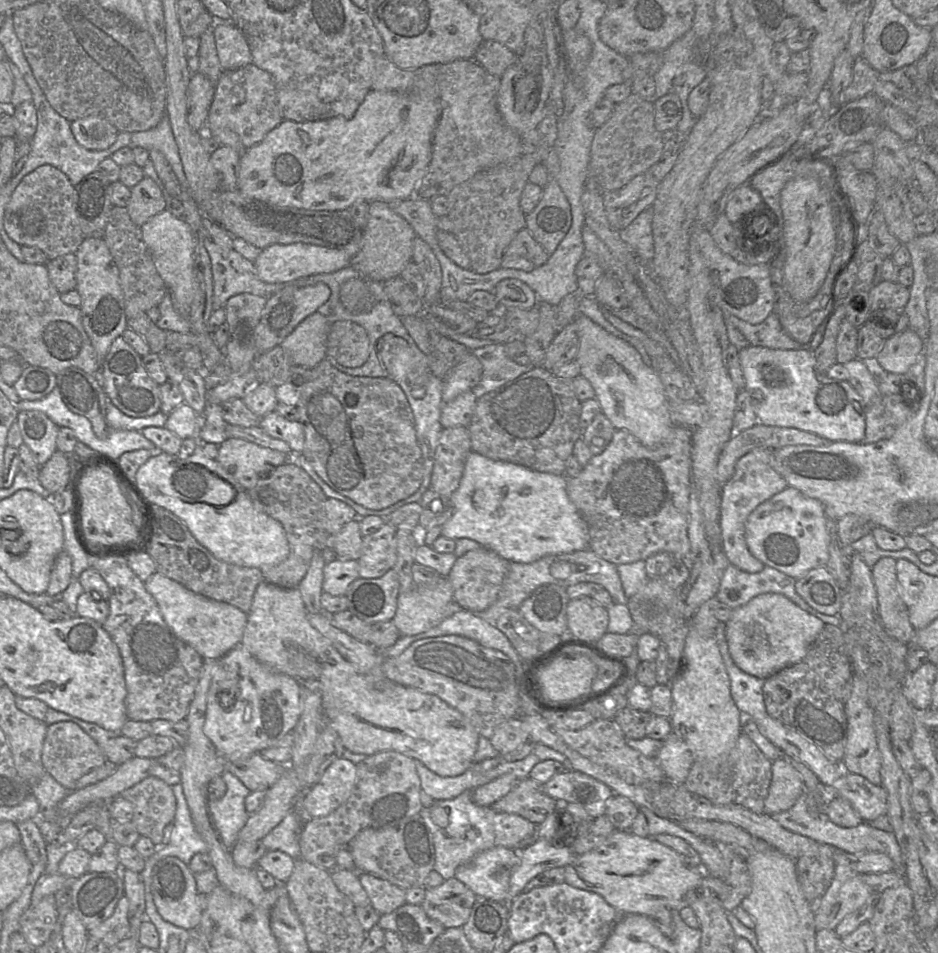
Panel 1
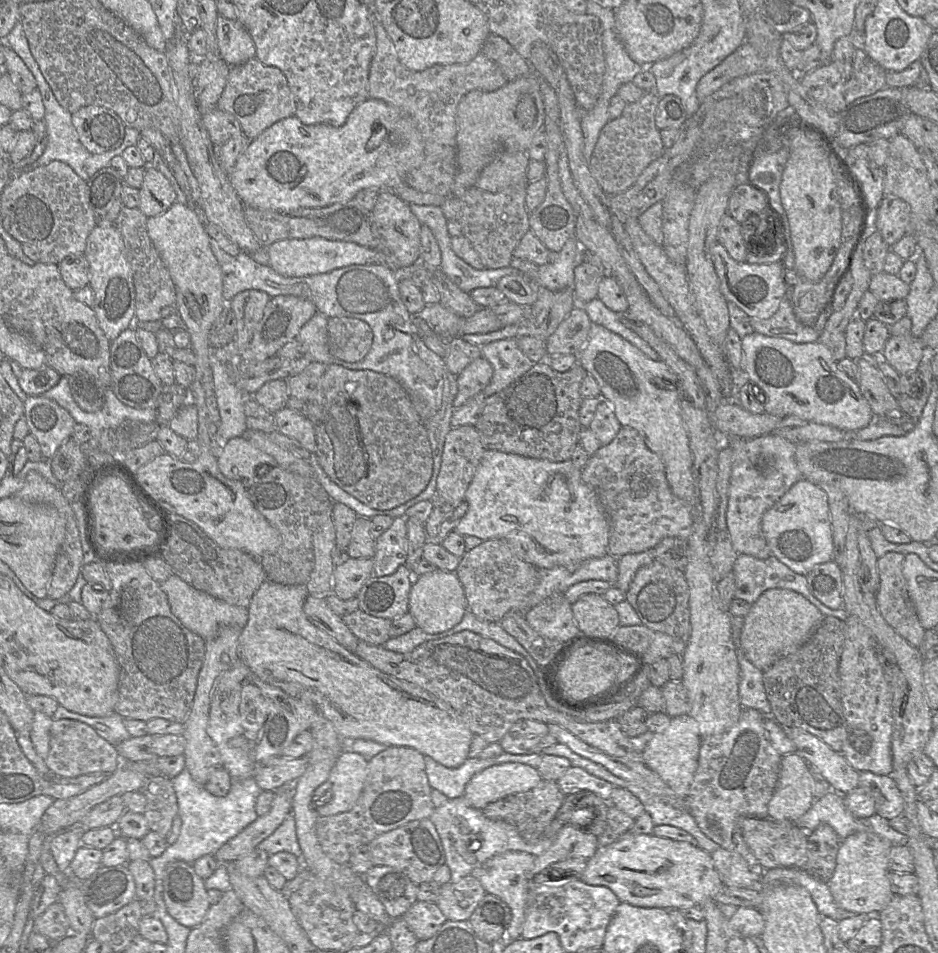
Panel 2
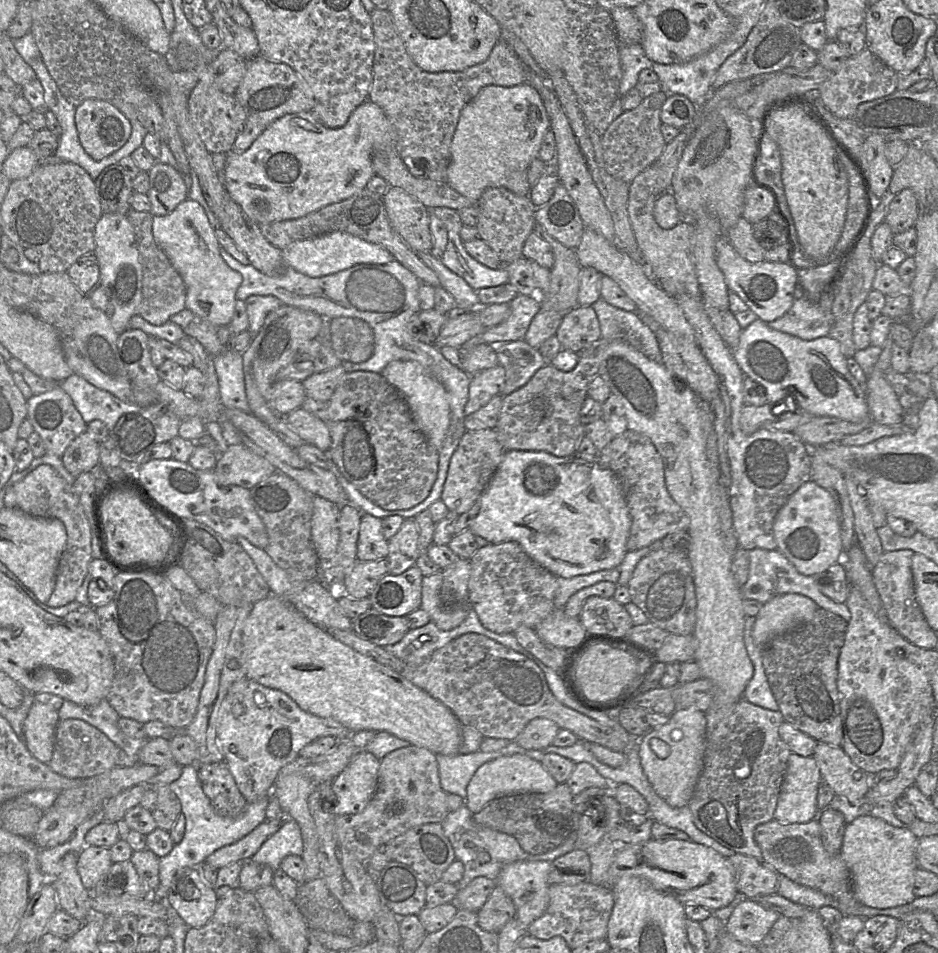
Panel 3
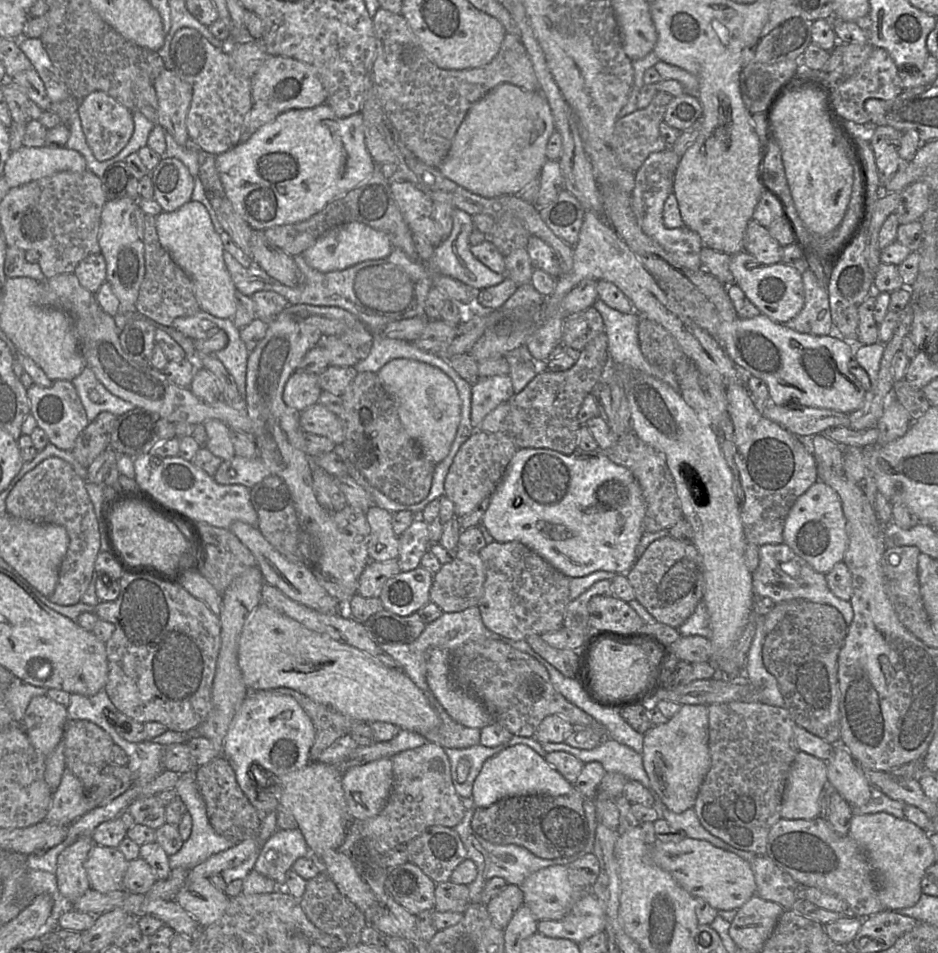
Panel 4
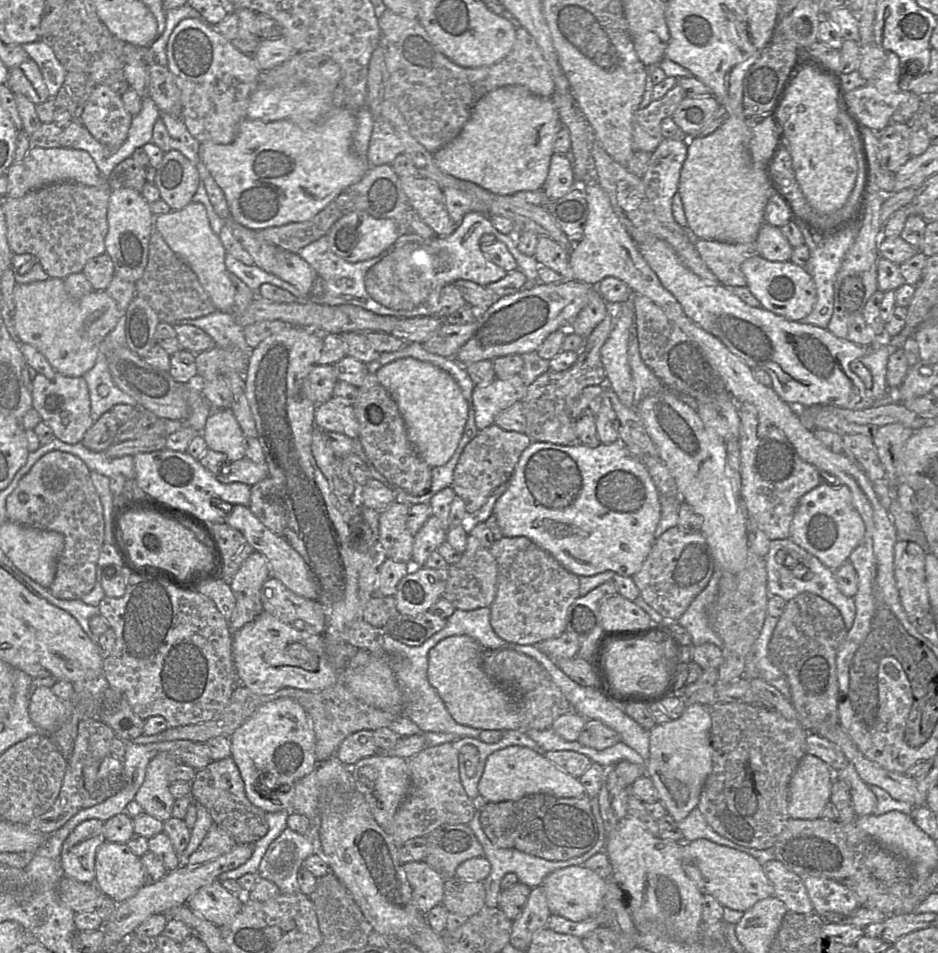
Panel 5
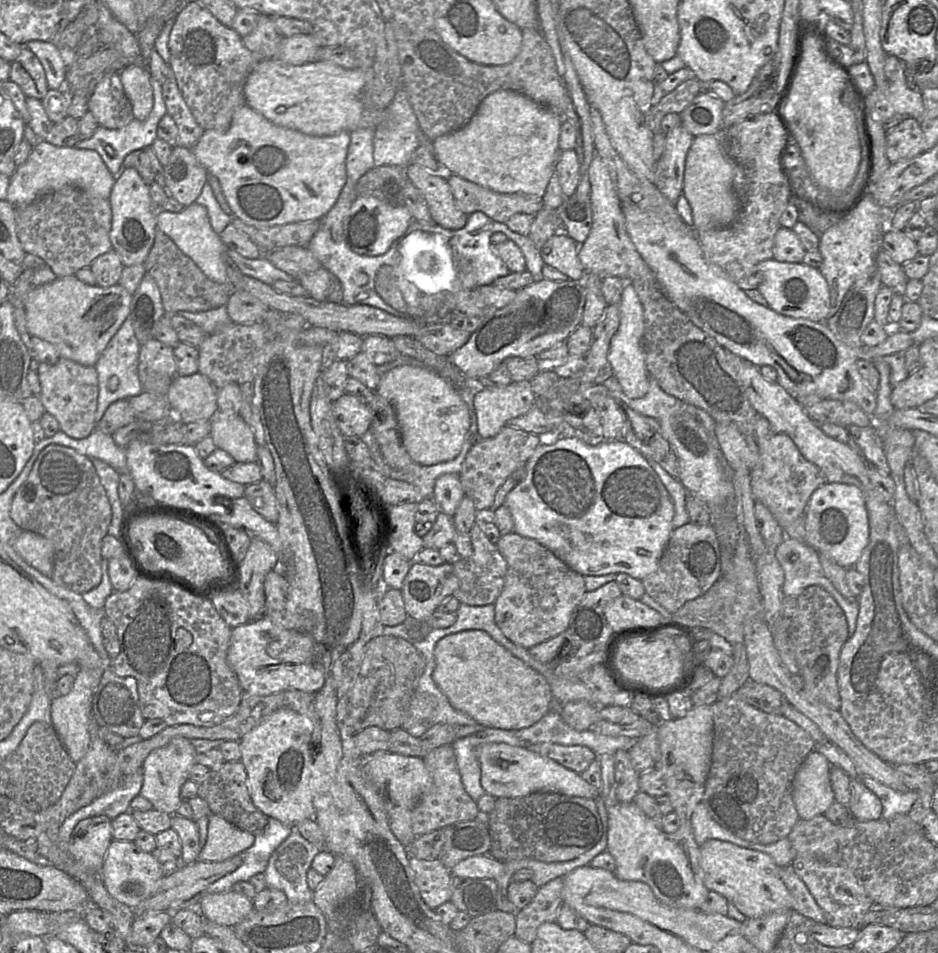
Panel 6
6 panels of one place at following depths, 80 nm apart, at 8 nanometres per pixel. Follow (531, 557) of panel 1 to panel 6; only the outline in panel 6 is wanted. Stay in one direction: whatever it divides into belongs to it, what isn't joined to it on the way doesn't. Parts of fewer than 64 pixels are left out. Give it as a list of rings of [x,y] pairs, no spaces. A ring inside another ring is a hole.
[[[577,437],[559,438],[555,443],[550,445],[540,444],[525,463],[525,469],[526,473],[524,478],[507,494],[504,502],[504,505],[509,509],[513,518],[513,532],[534,539],[552,551],[572,570],[583,576],[625,573],[633,578],[643,580],[657,570],[660,558],[674,530],[674,505],[658,474],[648,459],[639,451],[623,439],[602,440],[597,445],[589,445]]]

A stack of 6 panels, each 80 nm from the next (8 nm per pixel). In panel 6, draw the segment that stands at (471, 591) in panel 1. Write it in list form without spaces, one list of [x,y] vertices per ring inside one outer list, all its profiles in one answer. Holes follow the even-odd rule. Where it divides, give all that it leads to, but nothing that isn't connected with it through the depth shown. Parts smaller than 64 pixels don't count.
[[[515,532],[508,533],[501,538],[496,543],[499,552],[502,554],[507,563],[507,572],[505,576],[505,582],[503,589],[496,599],[495,606],[495,622],[502,633],[515,645],[530,649],[542,642],[545,642],[559,634],[565,632],[570,623],[571,615],[576,608],[576,606],[581,602],[585,594],[587,593],[584,576],[572,570],[567,564],[565,564],[561,559],[559,559],[552,551],[535,541],[534,539],[521,536]]]

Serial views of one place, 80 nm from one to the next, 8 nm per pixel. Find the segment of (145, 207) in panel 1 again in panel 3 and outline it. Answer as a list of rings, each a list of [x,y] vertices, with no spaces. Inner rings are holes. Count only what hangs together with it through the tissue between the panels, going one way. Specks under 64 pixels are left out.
[[[157,161],[148,171],[150,187],[146,195],[153,216],[171,213],[188,198],[188,188],[180,171],[166,163]]]

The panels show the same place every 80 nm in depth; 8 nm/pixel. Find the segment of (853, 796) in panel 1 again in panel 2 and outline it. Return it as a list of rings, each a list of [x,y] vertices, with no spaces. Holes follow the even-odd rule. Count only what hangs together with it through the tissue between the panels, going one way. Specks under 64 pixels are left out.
[[[860,772],[859,788],[867,788],[875,798],[875,813],[889,820],[904,812],[904,799],[895,781],[890,775],[877,775]]]

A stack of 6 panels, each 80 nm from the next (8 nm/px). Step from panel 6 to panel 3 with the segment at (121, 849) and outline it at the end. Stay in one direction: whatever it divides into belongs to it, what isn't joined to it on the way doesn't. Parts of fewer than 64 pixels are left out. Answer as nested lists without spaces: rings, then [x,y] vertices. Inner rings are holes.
[[[85,845],[79,852],[77,872],[85,888],[92,889],[106,875],[113,864],[109,848]]]

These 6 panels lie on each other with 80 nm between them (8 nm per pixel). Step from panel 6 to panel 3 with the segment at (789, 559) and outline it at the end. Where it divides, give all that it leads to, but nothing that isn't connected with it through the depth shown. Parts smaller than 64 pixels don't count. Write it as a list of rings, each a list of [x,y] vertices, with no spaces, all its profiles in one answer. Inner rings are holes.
[[[755,548],[750,550],[748,554],[748,579],[741,587],[741,594],[744,599],[757,600],[764,604],[776,596],[786,593],[797,593],[809,597],[819,607],[841,616],[847,622],[851,619],[851,612],[846,603],[835,602],[824,595],[817,587],[813,577],[801,574],[778,549]]]

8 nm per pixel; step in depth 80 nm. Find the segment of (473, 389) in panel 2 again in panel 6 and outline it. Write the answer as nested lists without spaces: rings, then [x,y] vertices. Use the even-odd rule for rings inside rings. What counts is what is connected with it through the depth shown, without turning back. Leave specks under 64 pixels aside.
[[[512,381],[501,387],[485,387],[474,395],[478,433],[481,439],[495,436],[508,422],[535,407],[530,381]]]

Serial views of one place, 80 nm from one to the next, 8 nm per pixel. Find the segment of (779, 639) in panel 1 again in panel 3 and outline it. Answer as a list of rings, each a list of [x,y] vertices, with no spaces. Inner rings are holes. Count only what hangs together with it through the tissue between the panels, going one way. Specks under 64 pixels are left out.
[[[786,593],[763,604],[752,631],[754,642],[763,650],[777,636],[810,621],[819,606],[809,597]]]

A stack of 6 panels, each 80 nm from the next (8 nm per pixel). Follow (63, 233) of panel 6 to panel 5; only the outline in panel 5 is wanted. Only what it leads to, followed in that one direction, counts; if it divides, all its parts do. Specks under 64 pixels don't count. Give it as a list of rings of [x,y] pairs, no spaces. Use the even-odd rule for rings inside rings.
[[[62,181],[35,188],[22,197],[4,196],[1,203],[6,224],[7,241],[14,254],[30,253],[38,258],[50,278],[64,279],[82,272],[92,258],[106,253],[104,239],[108,232],[107,211],[111,190],[108,187],[88,186],[74,181]]]

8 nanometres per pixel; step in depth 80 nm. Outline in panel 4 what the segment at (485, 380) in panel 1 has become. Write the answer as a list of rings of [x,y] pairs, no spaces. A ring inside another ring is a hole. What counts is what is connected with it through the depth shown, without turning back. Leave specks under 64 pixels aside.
[[[526,345],[507,352],[506,358],[512,381],[513,390],[519,393],[538,374],[547,370],[547,361],[536,359],[528,350]]]

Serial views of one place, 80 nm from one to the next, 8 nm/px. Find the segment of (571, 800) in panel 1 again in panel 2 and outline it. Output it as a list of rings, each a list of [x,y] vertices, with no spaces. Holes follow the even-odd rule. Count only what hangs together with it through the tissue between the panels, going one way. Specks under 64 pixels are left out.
[[[571,766],[557,781],[560,790],[567,797],[581,791],[591,792],[610,802],[614,785],[596,777],[581,767]]]

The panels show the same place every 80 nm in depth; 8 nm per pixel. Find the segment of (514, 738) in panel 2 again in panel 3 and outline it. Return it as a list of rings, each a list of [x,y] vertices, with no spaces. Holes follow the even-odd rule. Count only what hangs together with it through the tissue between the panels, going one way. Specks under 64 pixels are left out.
[[[546,718],[532,719],[512,741],[526,750],[545,750],[550,746],[560,728]]]

